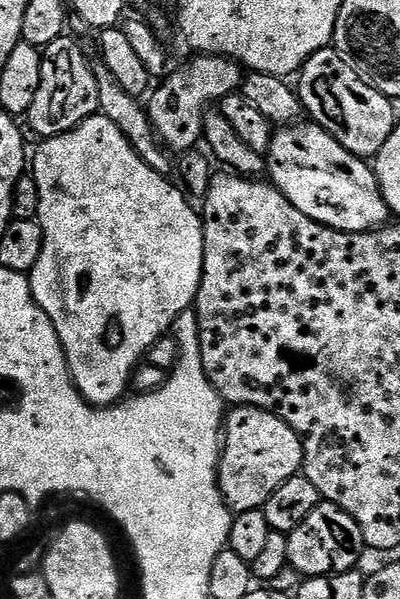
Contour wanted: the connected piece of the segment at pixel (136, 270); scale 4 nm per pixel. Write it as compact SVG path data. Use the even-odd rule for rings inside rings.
M100 115L88 117L71 131L60 133L57 137L44 138L40 144L37 154L34 157L32 154L31 157L31 176L39 187L39 211L35 220L43 231L43 251L39 255L39 263L35 263L33 270L27 274L29 286L33 292L33 302L45 312L47 319L51 319L59 335L59 343L65 352L67 367L82 397L90 405L98 407L116 405L130 392L133 370L146 360L151 343L155 343L155 339L166 336L172 330L175 319L179 319L179 315L196 302L199 283L203 275L203 255L205 254L203 217L198 210L196 213L189 206L191 201L184 188L176 184L173 186L166 174L156 173L133 150L131 143L123 135L123 131L119 131L119 127L111 123L111 119Z

